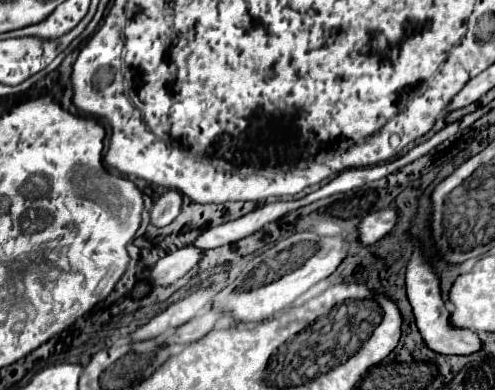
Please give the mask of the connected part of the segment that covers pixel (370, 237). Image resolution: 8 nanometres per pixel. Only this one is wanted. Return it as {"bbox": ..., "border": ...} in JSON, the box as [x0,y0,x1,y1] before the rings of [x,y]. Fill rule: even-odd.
{"bbox":[358,208,400,244],"border":[[[386,208],[386,210],[378,210],[368,214],[362,224],[358,226],[358,234],[360,234],[360,242],[362,244],[374,244],[380,238],[384,238],[386,234],[392,232],[392,228],[398,222],[400,212],[396,208]]]}

